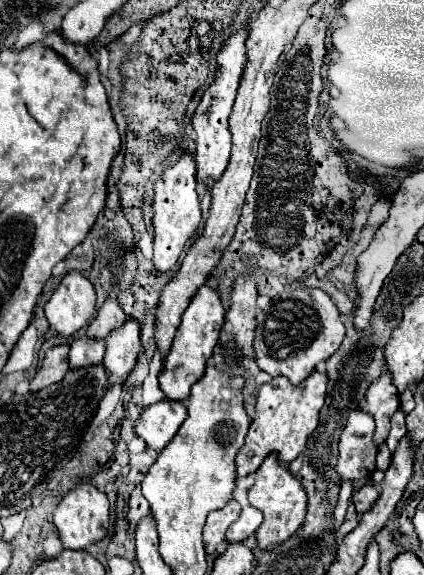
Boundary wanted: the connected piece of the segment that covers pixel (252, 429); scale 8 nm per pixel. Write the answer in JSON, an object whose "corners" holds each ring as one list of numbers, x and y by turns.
{"corners":[[313,372,297,386,293,386,287,378,273,378,269,384,263,384,259,388,255,418,249,426,245,444,239,450,239,456,235,458,235,464,239,464,239,476,255,472,271,452,277,452,281,462,291,462,305,450,307,438,319,426,319,412,325,404,327,382,327,374]]}

